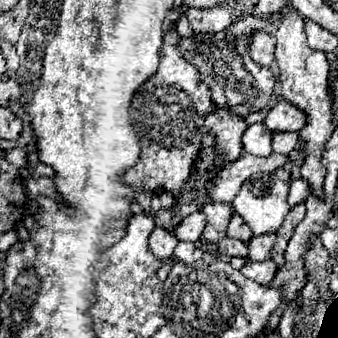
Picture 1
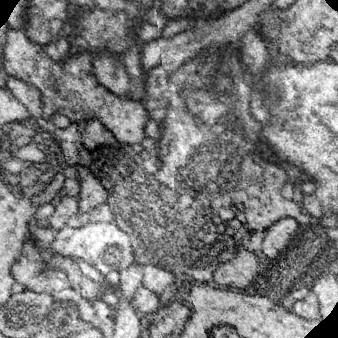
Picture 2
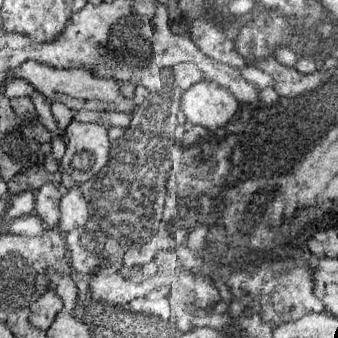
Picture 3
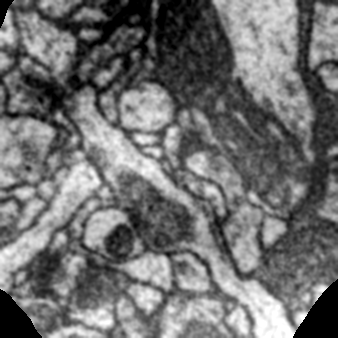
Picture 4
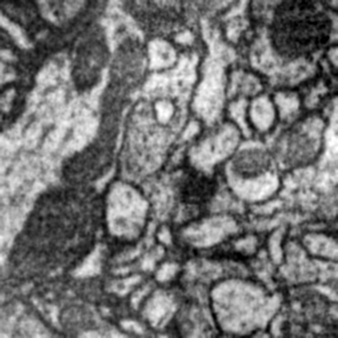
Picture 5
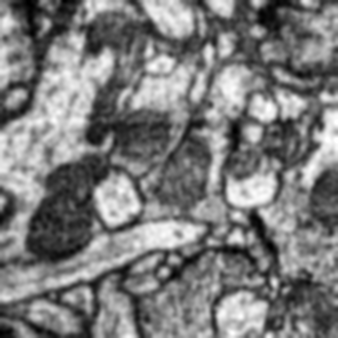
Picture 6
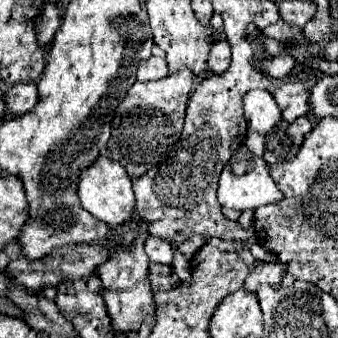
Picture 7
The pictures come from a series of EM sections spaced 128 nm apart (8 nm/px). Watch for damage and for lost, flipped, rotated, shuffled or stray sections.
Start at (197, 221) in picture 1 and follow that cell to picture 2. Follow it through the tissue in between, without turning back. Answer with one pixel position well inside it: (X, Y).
(92, 193)

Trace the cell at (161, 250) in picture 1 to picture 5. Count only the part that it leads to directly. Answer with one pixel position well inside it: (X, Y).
(147, 264)

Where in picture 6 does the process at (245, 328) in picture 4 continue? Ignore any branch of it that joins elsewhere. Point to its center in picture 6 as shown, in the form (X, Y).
(227, 42)

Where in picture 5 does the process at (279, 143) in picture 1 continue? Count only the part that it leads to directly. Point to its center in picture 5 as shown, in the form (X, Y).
(289, 104)

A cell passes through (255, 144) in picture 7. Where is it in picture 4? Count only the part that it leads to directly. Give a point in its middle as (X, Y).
(190, 275)

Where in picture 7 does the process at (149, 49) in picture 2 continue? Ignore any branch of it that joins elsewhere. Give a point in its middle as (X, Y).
(182, 316)

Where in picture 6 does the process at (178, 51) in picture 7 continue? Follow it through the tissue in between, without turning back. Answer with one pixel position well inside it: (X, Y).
(173, 16)

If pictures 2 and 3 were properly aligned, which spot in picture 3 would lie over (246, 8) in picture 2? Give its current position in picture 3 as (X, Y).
(334, 160)

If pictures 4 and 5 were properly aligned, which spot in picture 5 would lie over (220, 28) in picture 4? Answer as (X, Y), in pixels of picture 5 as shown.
(27, 217)

